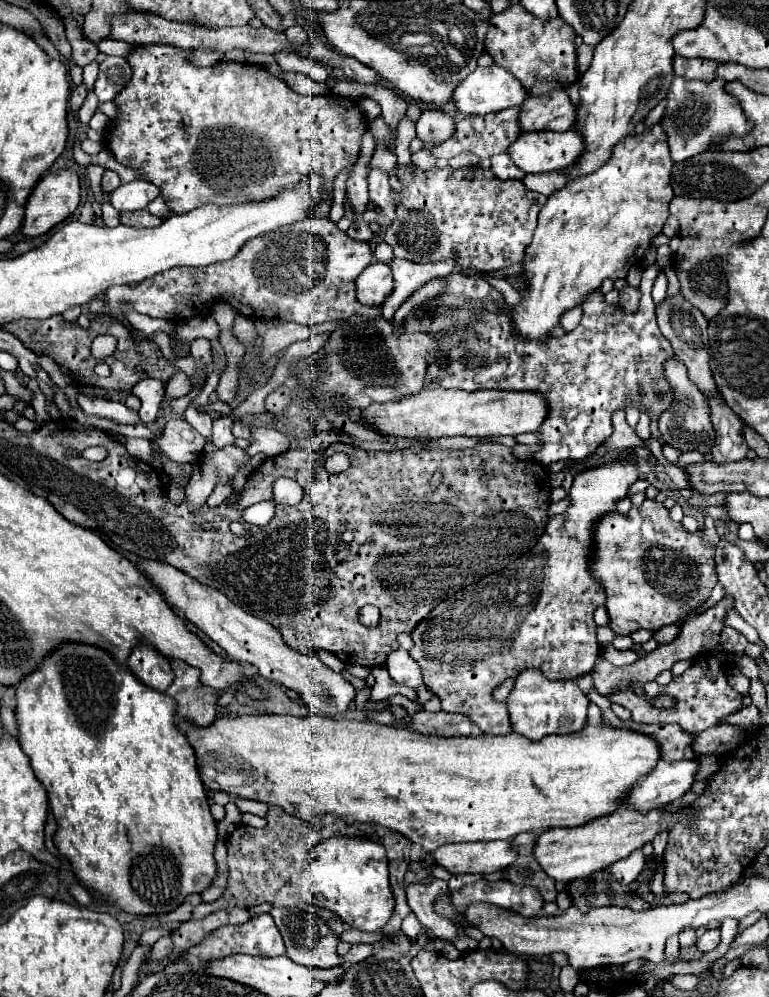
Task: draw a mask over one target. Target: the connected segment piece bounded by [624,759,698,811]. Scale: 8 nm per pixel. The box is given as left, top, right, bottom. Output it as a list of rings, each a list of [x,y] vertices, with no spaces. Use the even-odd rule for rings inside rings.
[[[698,759],[694,761],[676,761],[676,763],[664,763],[660,761],[656,769],[640,779],[640,783],[634,785],[626,805],[632,805],[638,811],[650,811],[654,807],[664,807],[666,803],[672,803],[680,799],[696,781],[698,773]]]

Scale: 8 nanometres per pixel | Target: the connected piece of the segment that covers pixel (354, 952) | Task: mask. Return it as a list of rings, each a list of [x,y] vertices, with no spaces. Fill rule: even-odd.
[[[354,943],[352,949],[350,949],[350,953],[344,955],[344,963],[348,963],[348,965],[360,963],[368,955],[372,955],[372,945],[368,945],[368,943]]]

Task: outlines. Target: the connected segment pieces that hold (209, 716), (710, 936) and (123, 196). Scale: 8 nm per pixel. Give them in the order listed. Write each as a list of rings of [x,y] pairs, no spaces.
[[[170,661],[174,669],[174,681],[166,689],[170,697],[178,703],[178,715],[196,727],[208,727],[218,717],[218,691],[202,685],[198,681],[198,669],[186,665],[184,661]]]
[[[720,929],[706,931],[702,937],[698,937],[696,947],[703,953],[712,951],[712,941],[720,941]]]
[[[135,180],[121,184],[110,193],[110,203],[118,211],[138,211],[146,209],[148,203],[158,195],[158,187],[146,180]]]

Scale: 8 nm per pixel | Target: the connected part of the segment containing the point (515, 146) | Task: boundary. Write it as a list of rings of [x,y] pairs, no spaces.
[[[530,131],[508,147],[510,159],[526,173],[548,173],[570,167],[582,153],[582,137],[578,131]]]

